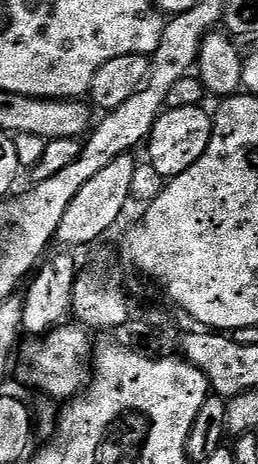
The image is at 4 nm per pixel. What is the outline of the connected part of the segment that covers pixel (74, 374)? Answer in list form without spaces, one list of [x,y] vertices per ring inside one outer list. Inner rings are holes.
[[[83,326],[53,328],[43,338],[28,338],[19,345],[20,376],[33,384],[40,392],[53,396],[59,402],[67,402],[79,396],[90,383],[90,357],[93,355],[89,329]],[[24,344],[24,345],[23,345]],[[89,355],[89,356],[88,356]]]

